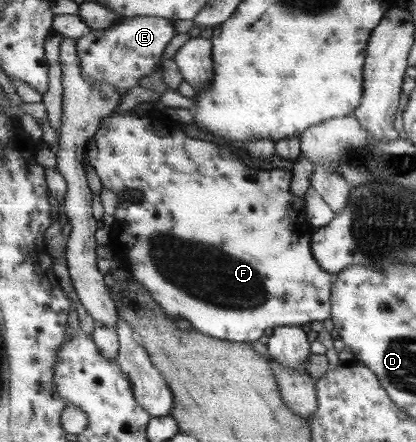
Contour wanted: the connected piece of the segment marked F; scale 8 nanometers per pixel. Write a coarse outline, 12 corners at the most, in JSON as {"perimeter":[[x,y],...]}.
{"perimeter":[[160,108],[90,140],[109,249],[220,341],[331,315],[291,170]]}

